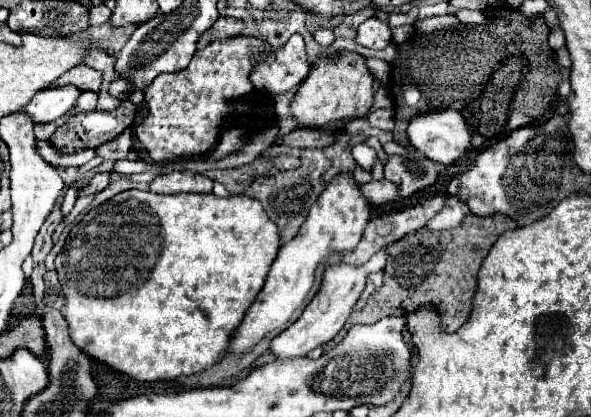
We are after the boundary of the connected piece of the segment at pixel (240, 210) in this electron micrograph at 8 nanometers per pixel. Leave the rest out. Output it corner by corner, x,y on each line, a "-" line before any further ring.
130,189
122,191
110,201
102,203
100,207
88,211
88,215
72,227
64,249
56,257
56,271
60,275
62,293
66,299
66,305
62,309
62,317
68,321
68,333
72,343
84,351
88,357
98,359
100,363
108,365
110,369
128,375
136,381
172,381
182,375
194,375
208,367
212,367
224,353
230,343
232,331
240,325
244,319
248,307
254,303
256,295
260,293
264,279
268,275
268,269
272,265
272,259
276,257
280,247
278,239
278,227
274,221
268,219
262,205
256,199
250,199
246,195
238,197
216,197
216,195
202,195
202,193
178,193
178,195
158,195
152,191
140,191

